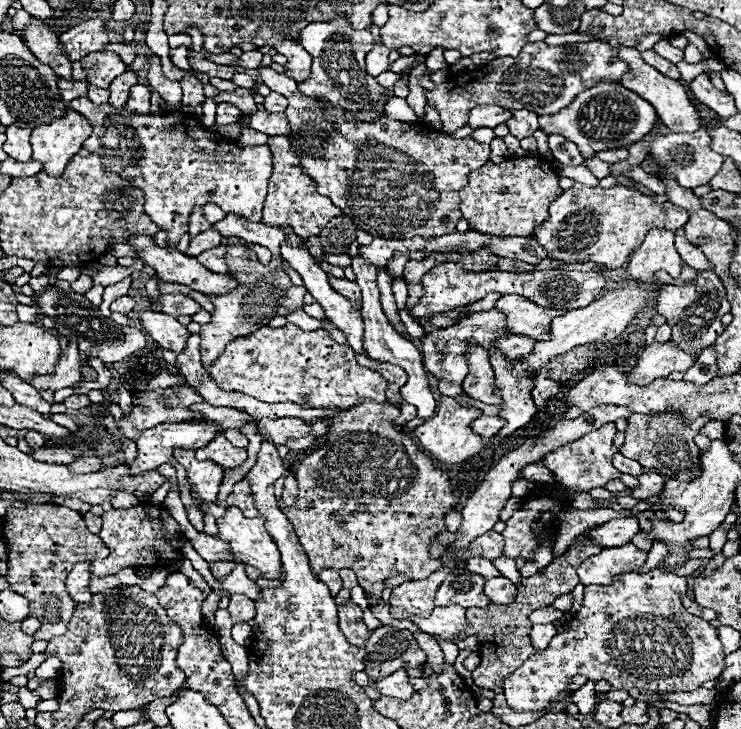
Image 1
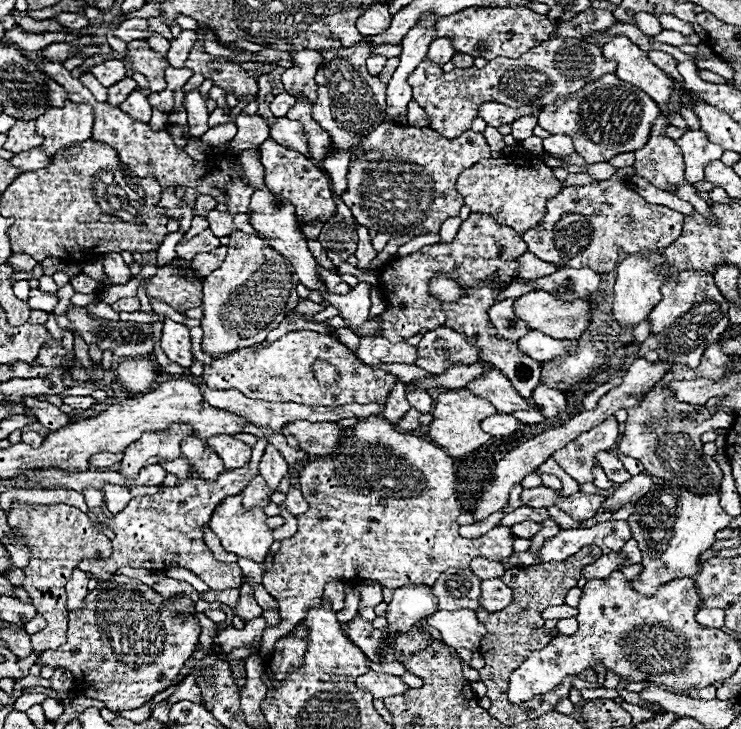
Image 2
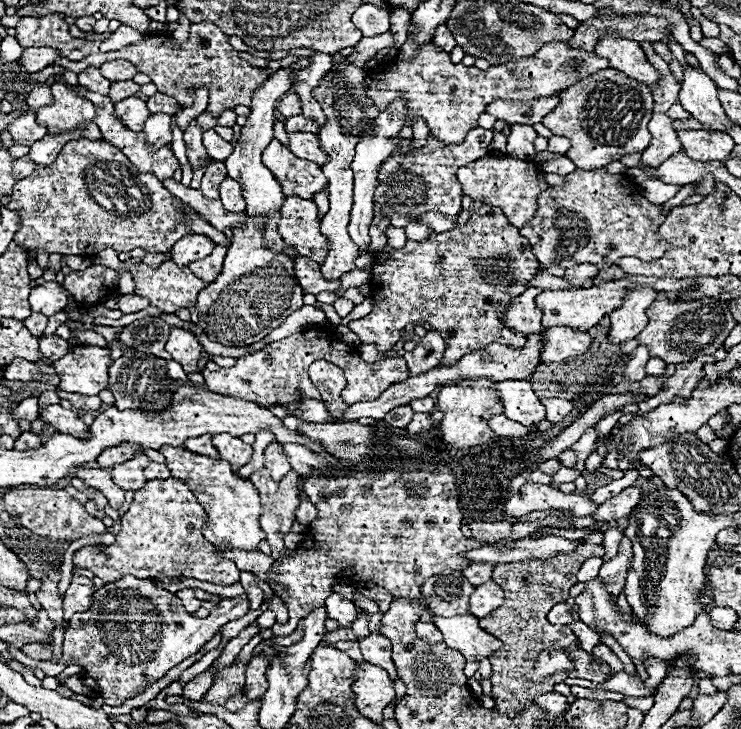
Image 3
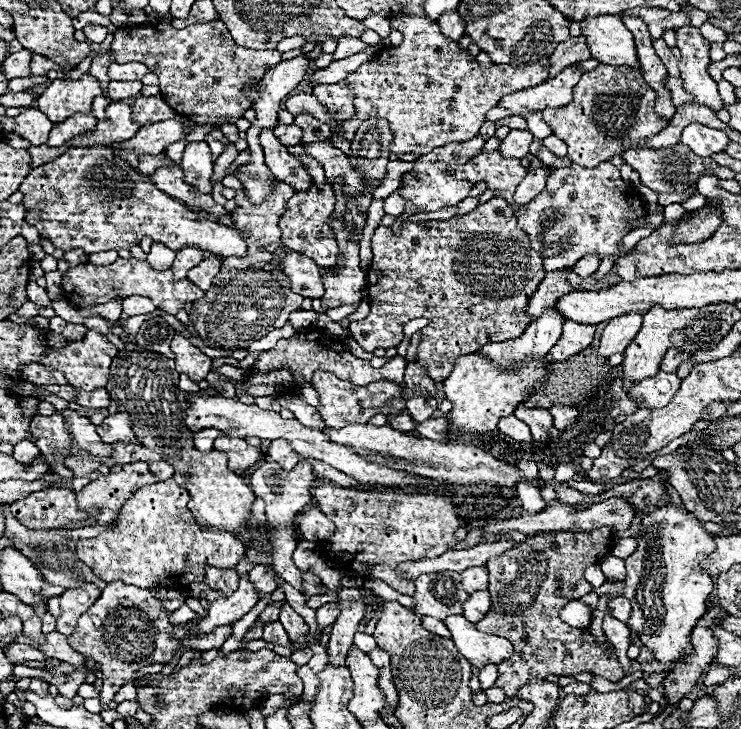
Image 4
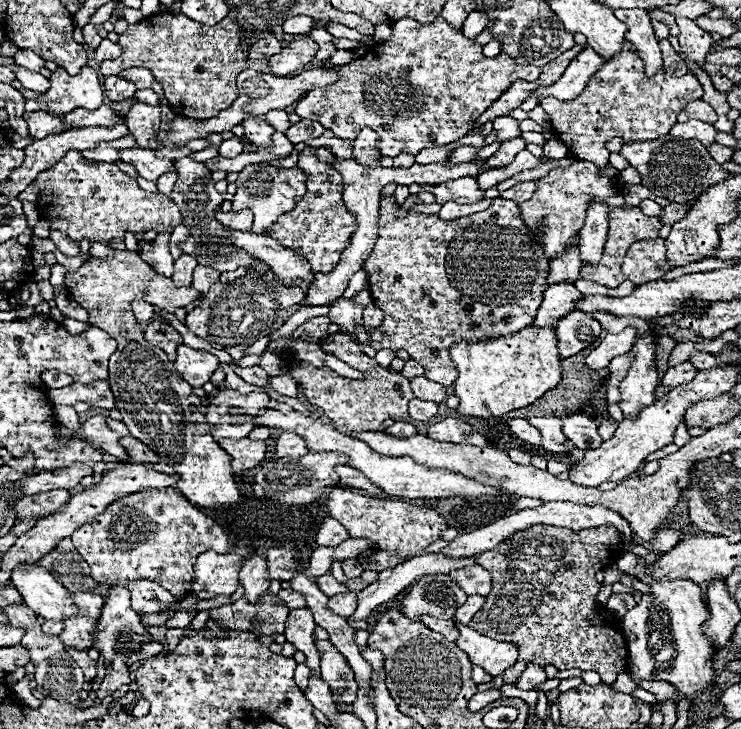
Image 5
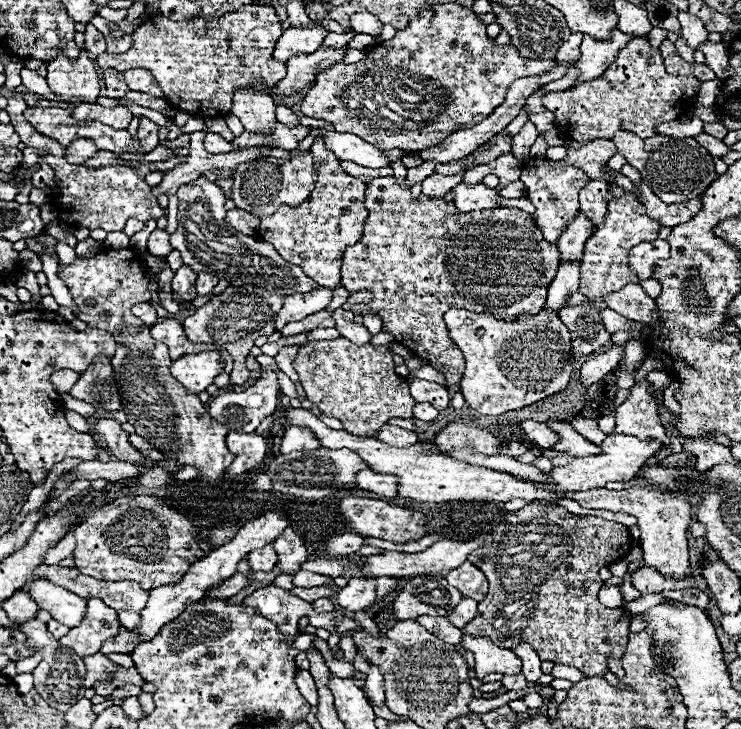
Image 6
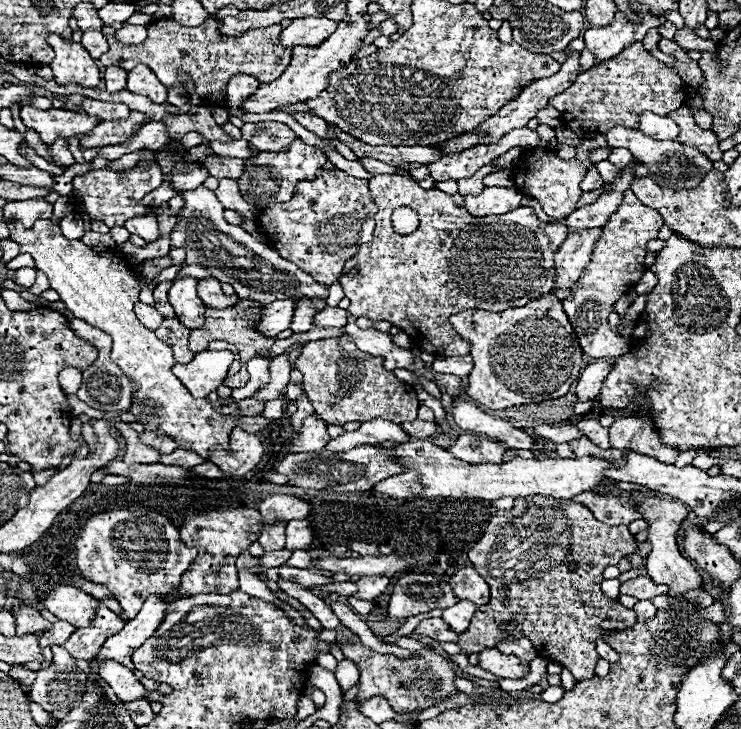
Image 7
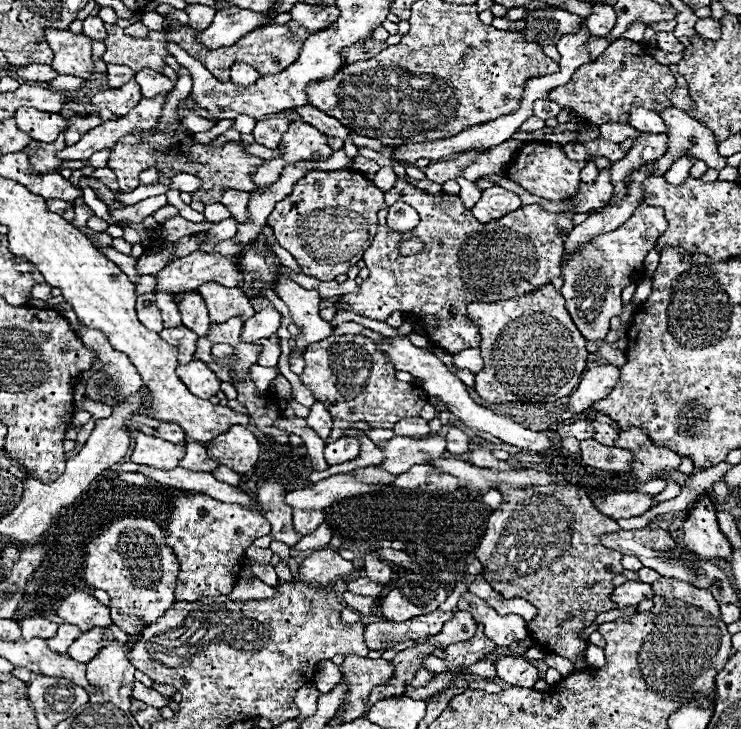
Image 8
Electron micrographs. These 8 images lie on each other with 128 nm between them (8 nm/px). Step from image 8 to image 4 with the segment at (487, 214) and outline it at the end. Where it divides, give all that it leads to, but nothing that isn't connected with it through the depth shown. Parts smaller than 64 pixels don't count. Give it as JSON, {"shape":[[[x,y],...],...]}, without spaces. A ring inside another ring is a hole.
{"shape":[[[476,136],[468,142],[460,142],[460,144],[448,144],[448,146],[440,146],[436,150],[432,150],[430,154],[424,154],[420,158],[414,160],[414,168],[406,174],[402,174],[402,184],[396,190],[402,198],[404,198],[404,214],[420,214],[420,212],[436,212],[448,206],[456,206],[460,204],[464,198],[468,198],[468,192],[472,188],[470,182],[464,180],[456,180],[452,178],[452,170],[458,164],[468,162],[468,158],[478,156],[484,150],[484,136]]]}

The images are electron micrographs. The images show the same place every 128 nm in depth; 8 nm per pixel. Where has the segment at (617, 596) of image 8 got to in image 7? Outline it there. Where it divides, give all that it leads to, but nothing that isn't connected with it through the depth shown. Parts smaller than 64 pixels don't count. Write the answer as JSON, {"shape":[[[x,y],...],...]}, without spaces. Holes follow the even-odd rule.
{"shape":[[[642,574],[638,578],[622,582],[620,594],[628,594],[628,596],[634,596],[638,600],[650,600],[658,594],[668,594],[668,588],[664,584],[652,582],[652,578],[648,574]]]}

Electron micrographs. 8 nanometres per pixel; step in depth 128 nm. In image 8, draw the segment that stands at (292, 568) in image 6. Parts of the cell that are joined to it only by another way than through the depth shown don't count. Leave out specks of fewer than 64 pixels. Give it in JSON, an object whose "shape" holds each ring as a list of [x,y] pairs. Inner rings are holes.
{"shape":[[[294,510],[294,530],[302,536],[312,534],[320,524],[324,522],[324,512],[322,510]]]}

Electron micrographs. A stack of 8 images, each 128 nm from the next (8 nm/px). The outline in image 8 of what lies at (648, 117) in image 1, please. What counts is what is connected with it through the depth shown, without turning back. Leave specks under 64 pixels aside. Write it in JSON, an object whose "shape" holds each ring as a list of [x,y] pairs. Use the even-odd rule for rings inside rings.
{"shape":[[[626,38],[612,42],[608,50],[608,66],[614,78],[606,78],[606,52],[604,52],[598,60],[580,66],[580,70],[574,72],[574,76],[570,78],[566,86],[554,88],[550,92],[550,100],[560,104],[562,108],[572,108],[576,116],[596,126],[602,126],[604,122],[628,124],[628,114],[636,106],[644,106],[654,112],[660,112],[672,106],[668,92],[676,86],[674,74],[670,72],[668,66],[648,56],[638,42],[632,42]]]}

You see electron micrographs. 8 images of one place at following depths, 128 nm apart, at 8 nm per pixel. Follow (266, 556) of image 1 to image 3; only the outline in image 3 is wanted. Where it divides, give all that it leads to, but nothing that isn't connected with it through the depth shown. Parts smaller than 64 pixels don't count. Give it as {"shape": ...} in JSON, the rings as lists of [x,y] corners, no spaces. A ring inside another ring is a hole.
{"shape":[[[162,446],[160,452],[166,456],[166,464],[172,472],[172,476],[180,480],[190,480],[190,490],[202,502],[204,510],[208,512],[208,522],[204,526],[204,536],[220,550],[260,550],[258,544],[264,540],[264,532],[260,528],[260,514],[262,514],[262,502],[256,494],[256,488],[250,484],[250,480],[238,478],[228,462],[224,460],[212,460],[208,456],[192,454],[190,450],[184,450],[182,446]]]}

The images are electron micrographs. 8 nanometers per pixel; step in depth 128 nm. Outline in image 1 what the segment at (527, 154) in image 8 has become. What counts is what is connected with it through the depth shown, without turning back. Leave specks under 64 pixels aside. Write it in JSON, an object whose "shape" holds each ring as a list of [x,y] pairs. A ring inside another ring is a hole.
{"shape":[[[576,182],[550,204],[550,216],[534,230],[534,240],[542,244],[554,260],[562,260],[566,264],[590,260],[614,270],[626,264],[628,256],[640,248],[648,230],[678,230],[686,222],[688,212],[684,208],[678,208],[670,202],[654,202],[650,196],[644,196],[634,188],[590,188]]]}

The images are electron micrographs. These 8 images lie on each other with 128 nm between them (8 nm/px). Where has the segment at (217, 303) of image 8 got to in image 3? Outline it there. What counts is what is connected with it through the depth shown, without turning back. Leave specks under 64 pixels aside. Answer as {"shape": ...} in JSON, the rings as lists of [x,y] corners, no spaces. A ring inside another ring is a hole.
{"shape":[[[216,246],[208,258],[200,258],[200,260],[192,262],[190,270],[208,284],[208,282],[212,282],[212,278],[216,278],[220,274],[220,268],[222,268],[222,262],[224,262],[224,254],[226,254],[226,248],[224,246]]]}

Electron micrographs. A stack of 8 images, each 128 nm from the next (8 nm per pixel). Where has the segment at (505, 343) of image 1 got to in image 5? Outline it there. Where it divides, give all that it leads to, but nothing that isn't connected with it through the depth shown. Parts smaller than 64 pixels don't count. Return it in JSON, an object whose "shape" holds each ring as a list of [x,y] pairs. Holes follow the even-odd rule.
{"shape":[[[572,310],[568,316],[558,320],[556,336],[558,336],[558,352],[560,358],[568,358],[588,348],[602,332],[602,326],[592,316]]]}

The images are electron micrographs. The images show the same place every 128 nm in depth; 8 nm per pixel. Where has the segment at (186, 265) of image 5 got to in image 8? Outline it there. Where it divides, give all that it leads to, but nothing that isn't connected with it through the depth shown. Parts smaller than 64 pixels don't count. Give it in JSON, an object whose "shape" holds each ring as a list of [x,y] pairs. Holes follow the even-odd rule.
{"shape":[[[184,292],[180,294],[180,302],[176,304],[182,316],[182,324],[188,326],[198,336],[206,336],[210,328],[210,318],[206,304],[198,292]]]}

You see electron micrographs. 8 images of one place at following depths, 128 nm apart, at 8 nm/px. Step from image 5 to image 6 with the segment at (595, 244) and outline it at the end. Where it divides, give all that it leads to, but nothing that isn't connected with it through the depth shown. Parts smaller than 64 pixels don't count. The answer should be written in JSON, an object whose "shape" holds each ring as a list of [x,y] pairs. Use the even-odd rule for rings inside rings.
{"shape":[[[590,180],[580,190],[580,210],[588,214],[586,218],[592,222],[592,230],[600,226],[606,218],[606,206],[612,200],[612,194],[608,192],[608,184],[604,180]]]}

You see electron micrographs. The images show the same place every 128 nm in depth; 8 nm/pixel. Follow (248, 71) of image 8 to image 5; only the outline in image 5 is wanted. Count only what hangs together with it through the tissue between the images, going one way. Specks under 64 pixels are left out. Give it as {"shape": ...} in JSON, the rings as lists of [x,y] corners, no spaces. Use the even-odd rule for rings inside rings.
{"shape":[[[250,116],[250,118],[246,118],[246,120],[242,122],[242,126],[244,126],[246,138],[248,138],[252,144],[256,144],[256,146],[260,146],[260,148],[272,146],[272,134],[274,134],[276,130],[264,120],[264,116]]]}

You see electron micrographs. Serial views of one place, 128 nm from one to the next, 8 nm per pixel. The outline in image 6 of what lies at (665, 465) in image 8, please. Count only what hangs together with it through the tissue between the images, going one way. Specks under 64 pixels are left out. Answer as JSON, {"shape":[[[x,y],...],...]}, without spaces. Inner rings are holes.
{"shape":[[[642,378],[630,388],[630,396],[616,408],[614,434],[632,434],[638,438],[656,438],[670,444],[664,426],[658,420],[658,406],[652,398],[652,384]]]}

